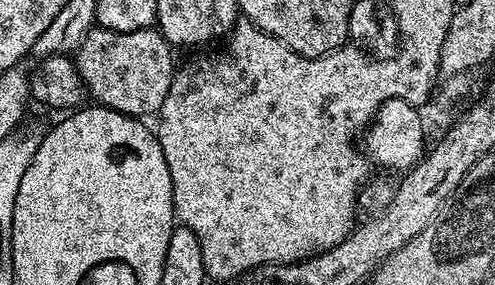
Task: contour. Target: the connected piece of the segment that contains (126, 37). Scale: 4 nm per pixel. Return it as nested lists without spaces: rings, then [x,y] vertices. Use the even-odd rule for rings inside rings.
[[[93,27],[74,53],[74,63],[84,79],[87,95],[92,96],[97,105],[113,108],[127,116],[148,118],[148,115],[159,113],[166,94],[170,94],[170,82],[174,71],[172,64],[173,45],[165,40],[164,35],[155,27],[134,30],[133,32],[115,32],[109,28]]]

